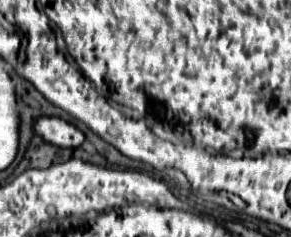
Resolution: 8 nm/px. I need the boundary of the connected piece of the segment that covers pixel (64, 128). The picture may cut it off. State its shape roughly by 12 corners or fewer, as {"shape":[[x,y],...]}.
{"shape":[[41,117],[35,131],[57,147],[81,147],[83,131],[57,119]]}

